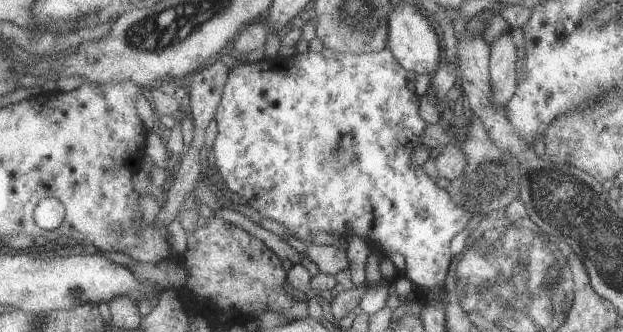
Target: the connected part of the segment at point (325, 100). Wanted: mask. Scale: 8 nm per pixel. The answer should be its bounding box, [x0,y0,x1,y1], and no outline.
[211,46,472,291]

